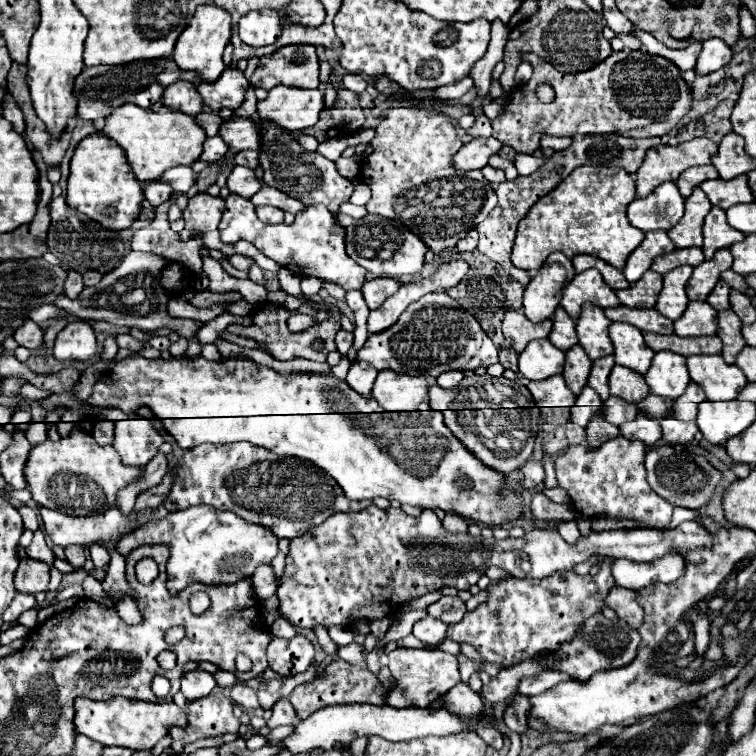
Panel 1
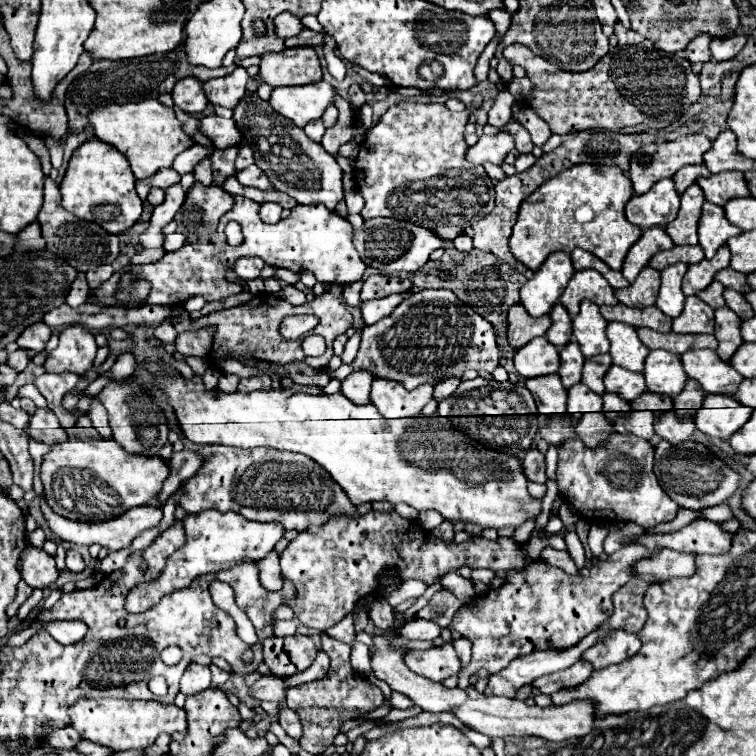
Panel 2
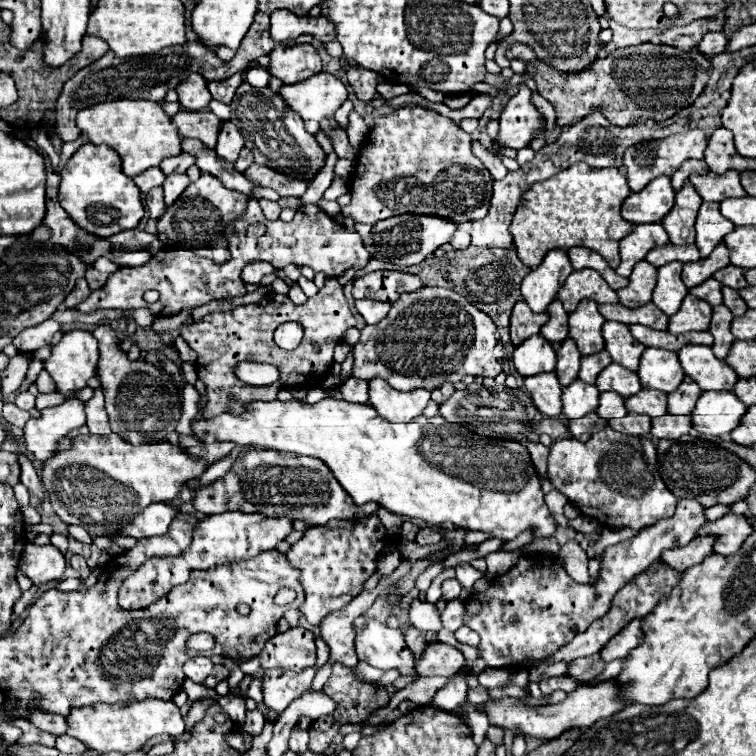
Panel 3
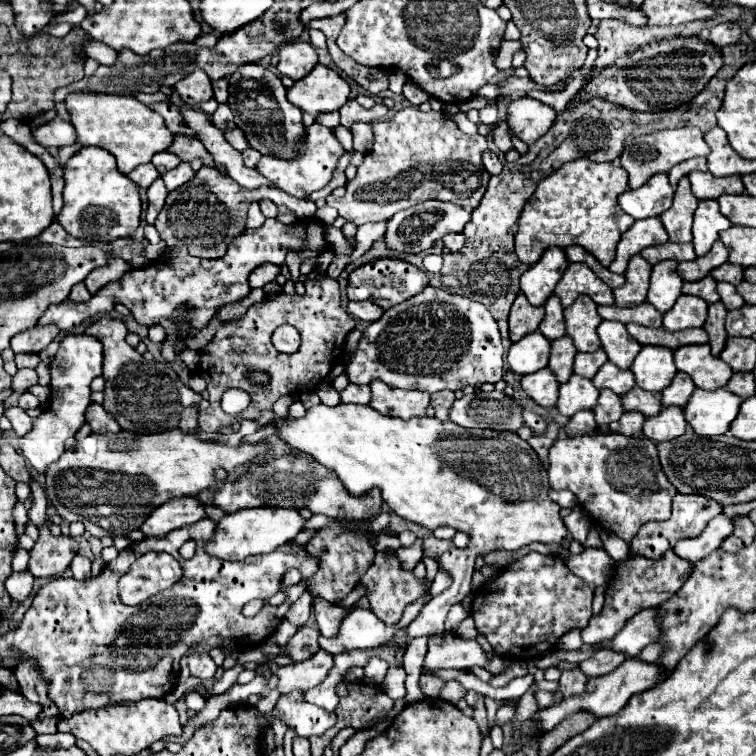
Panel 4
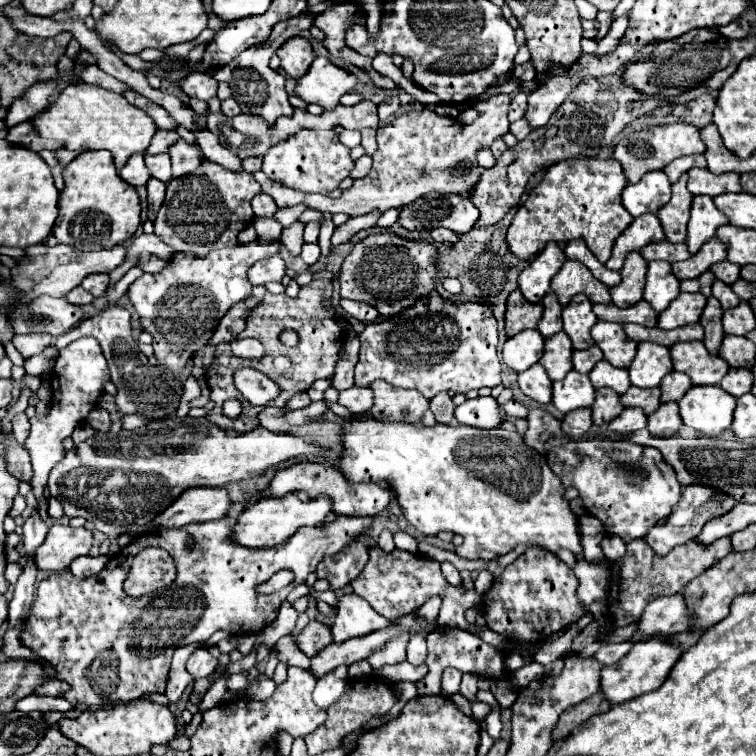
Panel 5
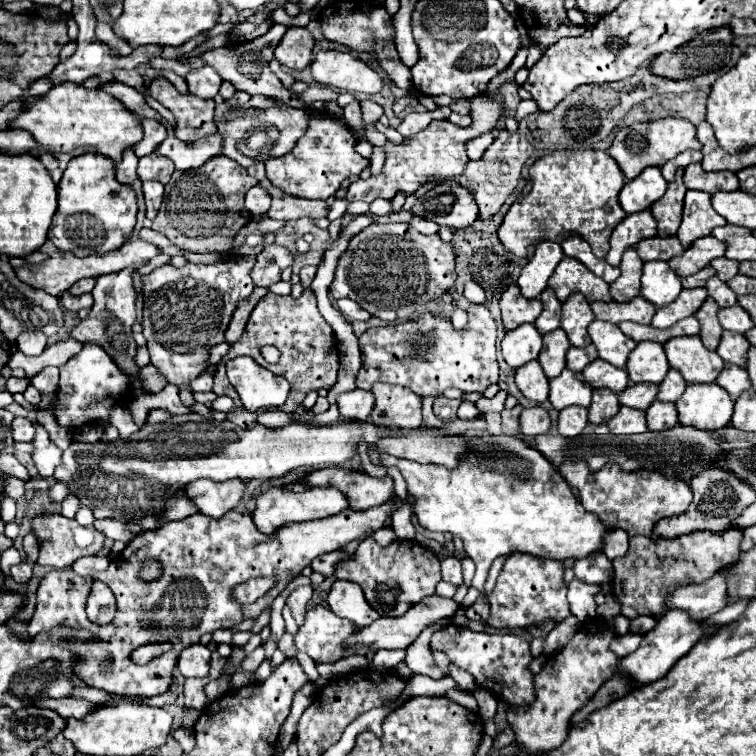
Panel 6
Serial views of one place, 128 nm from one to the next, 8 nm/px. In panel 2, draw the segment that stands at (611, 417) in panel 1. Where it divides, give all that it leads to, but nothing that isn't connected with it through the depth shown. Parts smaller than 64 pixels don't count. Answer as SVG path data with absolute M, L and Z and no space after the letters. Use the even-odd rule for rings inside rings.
M605 392L602 395L603 406L602 412L630 412L630 402L622 399L614 393Z

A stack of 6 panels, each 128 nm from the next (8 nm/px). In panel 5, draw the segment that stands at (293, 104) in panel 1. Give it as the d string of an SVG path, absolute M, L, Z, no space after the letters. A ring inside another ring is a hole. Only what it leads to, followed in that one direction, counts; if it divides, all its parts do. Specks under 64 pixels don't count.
M318 56L306 76L302 76L302 80L298 82L296 94L302 96L306 102L320 104L324 110L329 111L334 110L342 94L352 92L356 84L358 78L352 72L338 68L324 56ZM344 129L339 134L339 140L350 149L356 147L361 142L361 134L359 130Z

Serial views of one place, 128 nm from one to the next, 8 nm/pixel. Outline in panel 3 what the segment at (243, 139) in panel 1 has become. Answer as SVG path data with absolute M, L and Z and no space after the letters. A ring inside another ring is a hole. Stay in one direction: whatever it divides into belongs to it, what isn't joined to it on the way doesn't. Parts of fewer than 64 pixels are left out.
M180 110L176 116L172 116L172 124L178 128L178 134L182 138L196 138L208 144L208 148L214 148L222 122L210 110L200 112Z

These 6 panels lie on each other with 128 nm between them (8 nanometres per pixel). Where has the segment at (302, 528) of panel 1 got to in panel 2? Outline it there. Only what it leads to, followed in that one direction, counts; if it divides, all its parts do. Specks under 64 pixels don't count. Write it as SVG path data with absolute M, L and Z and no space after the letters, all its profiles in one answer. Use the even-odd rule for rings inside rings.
M204 446L200 448L204 466L186 480L186 492L180 498L180 506L188 514L204 510L238 512L248 520L280 522L286 530L306 530L328 522L328 516L362 516L372 510L372 504L354 506L344 490L332 480L332 476L316 464L312 458L292 452L280 452L272 448L232 448L232 446Z

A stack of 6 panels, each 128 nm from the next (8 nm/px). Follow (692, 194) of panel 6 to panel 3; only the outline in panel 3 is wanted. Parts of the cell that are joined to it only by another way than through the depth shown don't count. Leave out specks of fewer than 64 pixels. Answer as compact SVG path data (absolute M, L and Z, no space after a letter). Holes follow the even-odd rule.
M702 202L698 210L698 220L696 220L696 246L700 250L700 256L706 258L710 252L716 248L722 238L732 232L734 224L726 220L720 214L720 206L712 202Z

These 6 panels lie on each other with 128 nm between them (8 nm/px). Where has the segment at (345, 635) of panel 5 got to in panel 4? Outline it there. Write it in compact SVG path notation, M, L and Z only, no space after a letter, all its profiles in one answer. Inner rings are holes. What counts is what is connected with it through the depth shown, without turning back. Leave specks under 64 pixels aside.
M414 604L416 608L406 608L406 616L394 624L394 626L386 626L380 618L376 618L376 614L372 614L372 610L354 606L342 620L340 624L340 632L334 638L324 638L320 636L320 648L330 652L330 654L340 654L344 650L352 650L352 648L374 648L378 644L386 644L396 630L404 628L406 622L412 620L412 614L416 616L422 608L422 604Z

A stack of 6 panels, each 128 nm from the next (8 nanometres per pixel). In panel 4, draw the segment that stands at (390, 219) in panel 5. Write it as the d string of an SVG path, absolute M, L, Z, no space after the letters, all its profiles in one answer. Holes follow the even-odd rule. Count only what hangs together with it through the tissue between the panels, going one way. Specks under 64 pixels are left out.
M376 222L376 224L364 224L364 226L358 226L358 234L356 234L356 248L352 252L350 262L353 263L356 259L360 258L370 246L374 240L382 238L386 232L386 222Z

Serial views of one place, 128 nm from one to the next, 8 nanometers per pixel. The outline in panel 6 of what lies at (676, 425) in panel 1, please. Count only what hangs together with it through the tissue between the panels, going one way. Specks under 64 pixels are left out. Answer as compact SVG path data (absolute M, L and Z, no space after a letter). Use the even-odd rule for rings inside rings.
M654 400L654 404L646 410L646 420L648 420L648 430L668 430L678 424L676 406Z

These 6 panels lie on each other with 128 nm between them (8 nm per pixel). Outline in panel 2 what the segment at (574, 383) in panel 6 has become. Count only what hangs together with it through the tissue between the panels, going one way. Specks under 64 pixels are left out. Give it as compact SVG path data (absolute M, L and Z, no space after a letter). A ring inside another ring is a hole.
M580 382L568 388L568 414L586 414L600 410L602 410L602 398L588 386Z

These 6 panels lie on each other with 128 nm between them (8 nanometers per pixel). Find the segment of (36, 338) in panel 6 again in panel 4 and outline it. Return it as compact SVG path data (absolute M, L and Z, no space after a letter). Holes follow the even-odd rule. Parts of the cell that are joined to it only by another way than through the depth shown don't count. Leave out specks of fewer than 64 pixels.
M32 328L28 332L20 332L16 338L12 338L12 350L14 352L42 352L56 336L60 334L58 328Z

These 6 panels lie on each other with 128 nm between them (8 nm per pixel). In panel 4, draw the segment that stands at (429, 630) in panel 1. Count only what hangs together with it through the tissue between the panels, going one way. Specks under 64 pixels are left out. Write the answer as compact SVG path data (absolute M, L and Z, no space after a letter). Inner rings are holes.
M414 638L412 644L408 644L404 654L404 668L406 668L406 702L422 700L422 690L418 686L418 678L422 674L424 656L426 656L426 640L428 638Z

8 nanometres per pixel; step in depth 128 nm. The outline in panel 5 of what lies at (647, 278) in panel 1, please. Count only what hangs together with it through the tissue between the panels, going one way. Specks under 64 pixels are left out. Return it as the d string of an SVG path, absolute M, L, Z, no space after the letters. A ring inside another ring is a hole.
M630 252L624 260L624 266L620 270L622 274L622 282L618 286L610 288L612 294L612 302L620 308L628 308L632 304L636 304L642 294L644 294L644 276L646 276L646 266L648 262L638 254L638 252Z

